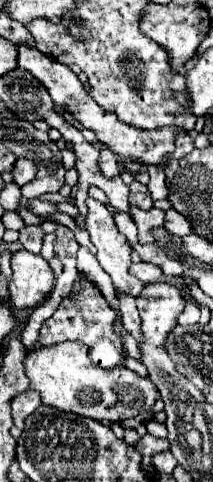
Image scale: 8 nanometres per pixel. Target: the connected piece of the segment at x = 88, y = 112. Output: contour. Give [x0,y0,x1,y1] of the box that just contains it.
[18,45,182,165]

